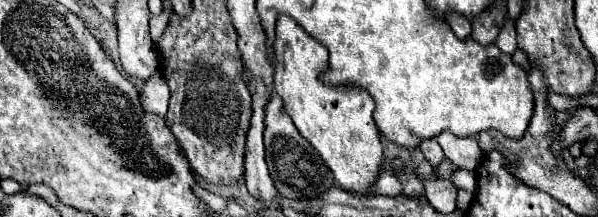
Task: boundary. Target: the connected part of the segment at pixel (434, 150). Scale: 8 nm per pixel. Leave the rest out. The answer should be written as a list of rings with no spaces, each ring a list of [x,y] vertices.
[[[430,138],[430,140],[424,140],[422,144],[420,144],[420,150],[422,150],[422,154],[424,154],[424,158],[434,166],[434,168],[438,168],[440,166],[440,162],[444,160],[444,154],[442,154],[442,148],[438,146],[438,142],[436,142],[436,138]]]

